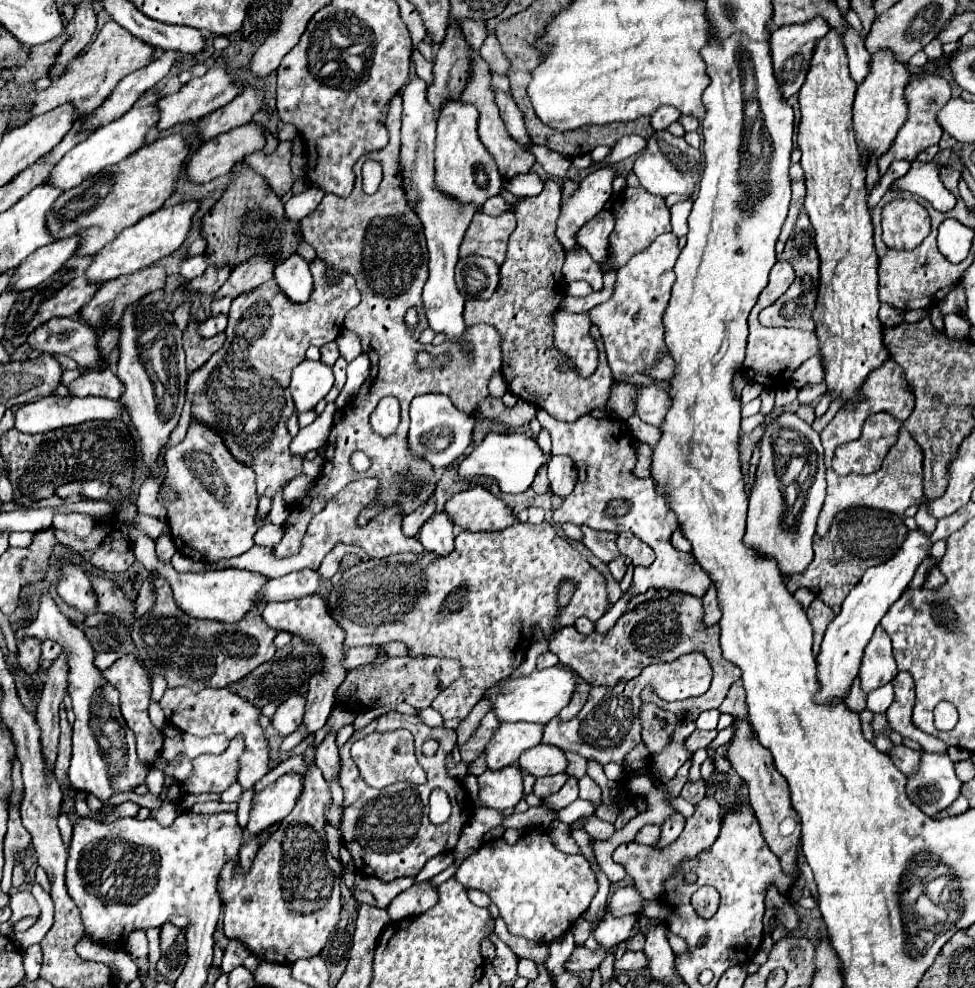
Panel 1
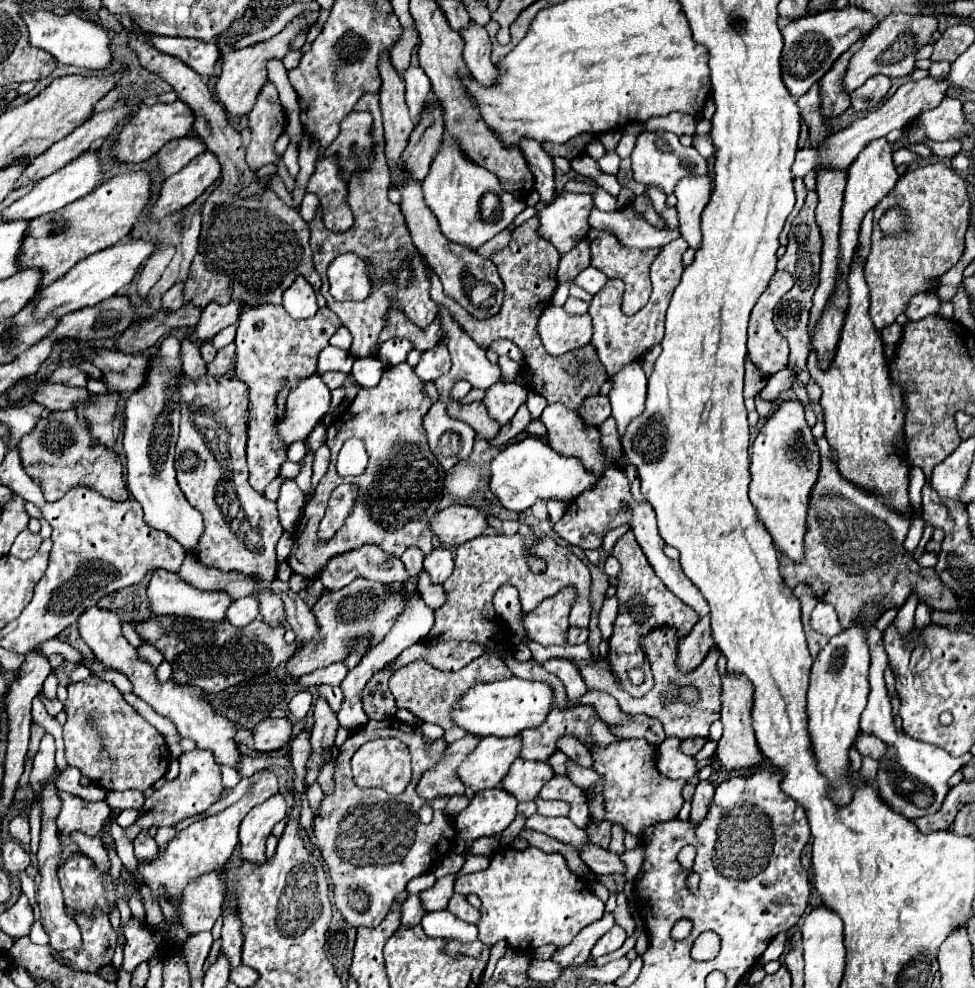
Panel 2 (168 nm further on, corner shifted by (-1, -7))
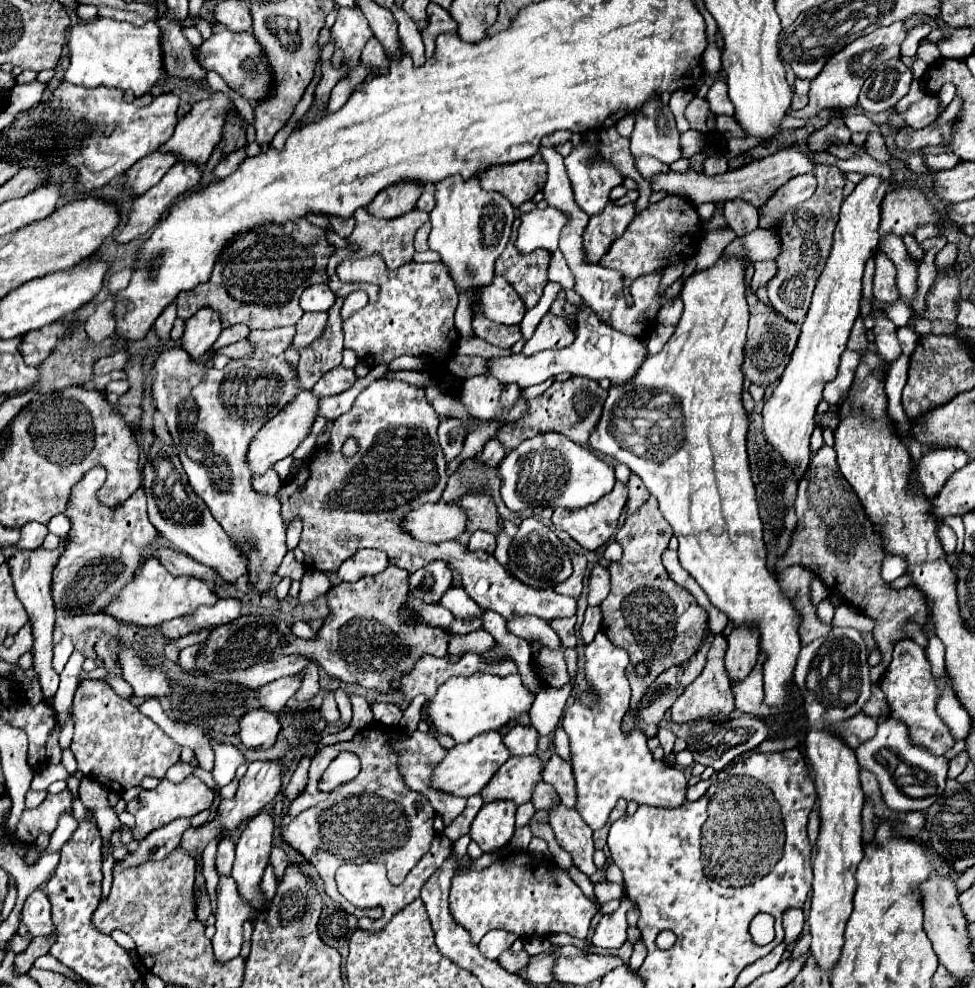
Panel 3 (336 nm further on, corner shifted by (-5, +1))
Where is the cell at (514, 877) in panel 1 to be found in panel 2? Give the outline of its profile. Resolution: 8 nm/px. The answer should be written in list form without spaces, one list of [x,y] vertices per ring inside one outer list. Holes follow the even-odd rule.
[[[500,847],[492,855],[486,871],[458,877],[454,893],[476,893],[480,897],[482,919],[478,921],[478,929],[482,943],[492,945],[504,939],[522,951],[534,951],[546,943],[566,947],[582,927],[604,915],[604,903],[582,877],[568,869],[564,856],[544,853],[538,847]]]

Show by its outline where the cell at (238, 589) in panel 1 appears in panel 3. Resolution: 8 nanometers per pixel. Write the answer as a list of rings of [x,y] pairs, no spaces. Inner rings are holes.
[[[144,557],[140,571],[134,573],[132,581],[128,585],[124,585],[122,591],[102,611],[124,623],[154,627],[162,621],[170,621],[170,619],[178,617],[178,615],[188,615],[190,611],[196,611],[196,607],[200,607],[200,605],[210,605],[216,601],[218,601],[218,597],[210,591],[210,585],[206,581],[188,577],[188,575],[174,577],[156,559]]]

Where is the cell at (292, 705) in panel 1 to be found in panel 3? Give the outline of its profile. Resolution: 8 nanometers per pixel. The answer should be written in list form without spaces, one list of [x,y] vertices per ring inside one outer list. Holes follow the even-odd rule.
[[[252,709],[242,715],[238,737],[246,749],[268,749],[280,731],[280,721],[270,711]]]

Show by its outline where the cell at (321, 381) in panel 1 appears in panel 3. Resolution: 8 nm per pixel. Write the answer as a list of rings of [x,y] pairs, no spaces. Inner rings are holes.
[[[300,391],[298,397],[286,407],[286,411],[282,411],[280,415],[276,415],[274,419],[270,419],[254,437],[254,441],[248,447],[248,455],[246,455],[246,463],[252,475],[264,475],[272,465],[276,465],[280,459],[288,457],[294,453],[294,449],[300,445],[300,441],[308,435],[314,415],[318,411],[318,399],[314,399],[312,391]]]

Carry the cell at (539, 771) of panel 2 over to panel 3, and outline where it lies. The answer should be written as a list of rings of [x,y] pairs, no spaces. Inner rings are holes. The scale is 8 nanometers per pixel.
[[[532,755],[532,757],[510,757],[496,773],[494,773],[494,779],[490,779],[490,785],[486,785],[480,793],[482,801],[484,803],[492,803],[492,801],[514,801],[516,805],[524,805],[530,801],[530,795],[532,795],[532,789],[534,789],[534,783],[538,783],[540,779],[540,773],[542,773],[542,761]]]

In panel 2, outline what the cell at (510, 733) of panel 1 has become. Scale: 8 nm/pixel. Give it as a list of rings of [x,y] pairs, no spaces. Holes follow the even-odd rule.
[[[490,735],[482,739],[470,757],[466,757],[466,761],[458,767],[462,783],[470,785],[474,791],[498,787],[522,751],[522,739],[518,737],[520,735],[502,739]]]

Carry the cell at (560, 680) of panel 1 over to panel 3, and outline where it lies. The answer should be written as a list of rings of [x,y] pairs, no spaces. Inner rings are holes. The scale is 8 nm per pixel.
[[[474,673],[470,677],[452,677],[442,683],[436,695],[426,701],[424,717],[436,733],[450,735],[456,743],[466,743],[480,733],[492,729],[496,731],[514,721],[532,707],[532,701],[534,695],[522,685],[522,679],[518,675],[498,677],[488,673]]]

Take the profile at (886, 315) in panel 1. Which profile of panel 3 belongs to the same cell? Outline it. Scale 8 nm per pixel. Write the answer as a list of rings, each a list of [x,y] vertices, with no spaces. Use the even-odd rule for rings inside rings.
[[[900,327],[898,329],[898,341],[900,341],[900,347],[902,347],[902,353],[906,357],[910,357],[914,353],[914,347],[918,343],[918,335],[910,329],[910,327]]]

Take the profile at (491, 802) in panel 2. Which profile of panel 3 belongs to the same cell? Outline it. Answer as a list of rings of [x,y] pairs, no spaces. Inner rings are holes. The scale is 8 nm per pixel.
[[[510,801],[484,805],[470,827],[470,837],[484,853],[504,847],[514,835],[514,813],[516,807]]]

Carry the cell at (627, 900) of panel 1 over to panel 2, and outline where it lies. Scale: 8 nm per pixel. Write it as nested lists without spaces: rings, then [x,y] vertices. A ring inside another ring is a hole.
[[[604,913],[602,919],[590,923],[588,927],[584,927],[570,945],[558,949],[552,959],[558,961],[562,967],[572,967],[572,965],[582,965],[588,957],[590,957],[590,951],[594,947],[594,943],[604,935],[608,933],[612,927],[616,925],[614,921],[614,913]]]

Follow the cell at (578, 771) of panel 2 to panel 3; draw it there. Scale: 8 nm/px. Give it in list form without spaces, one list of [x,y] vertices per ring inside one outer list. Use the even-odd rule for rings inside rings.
[[[558,727],[558,729],[554,731],[554,739],[552,739],[552,743],[554,743],[554,751],[556,751],[562,759],[568,759],[568,761],[570,761],[570,745],[568,745],[568,735],[564,733],[564,729],[562,729],[562,727]]]

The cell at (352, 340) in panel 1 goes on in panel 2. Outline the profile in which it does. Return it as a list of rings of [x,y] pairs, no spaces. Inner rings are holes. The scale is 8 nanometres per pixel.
[[[340,327],[332,339],[330,339],[330,345],[332,347],[338,347],[338,349],[344,349],[344,351],[350,351],[350,345],[352,345],[352,335],[346,327]]]

